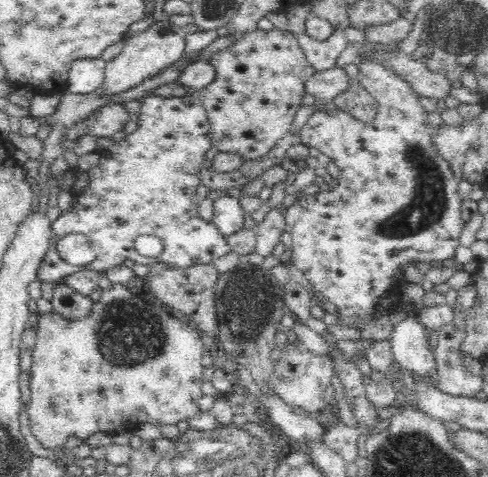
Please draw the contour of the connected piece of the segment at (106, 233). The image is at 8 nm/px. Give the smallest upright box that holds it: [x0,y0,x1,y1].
[37,93,231,285]

